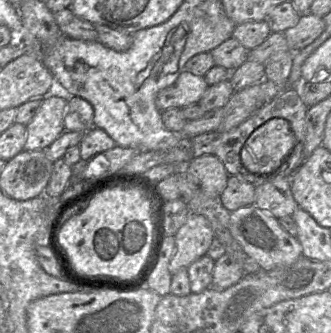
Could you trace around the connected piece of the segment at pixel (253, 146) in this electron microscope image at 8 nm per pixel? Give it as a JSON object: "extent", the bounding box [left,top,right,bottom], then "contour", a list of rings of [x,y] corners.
{"extent":[240,118,296,175],"contour":[[[272,118],[247,138],[240,152],[241,164],[252,174],[268,175],[289,156],[296,143],[289,122]]]}

